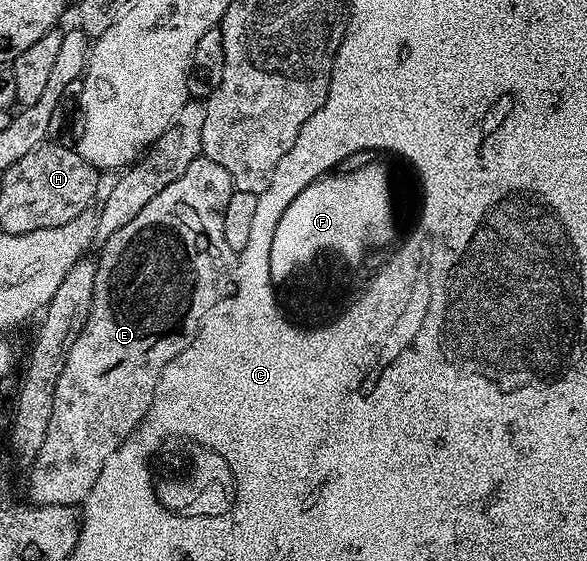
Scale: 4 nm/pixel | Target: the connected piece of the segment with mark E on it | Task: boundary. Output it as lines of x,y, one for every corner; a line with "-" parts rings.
200,156
197,160
193,160
193,164
189,164
189,168
185,172
185,176
181,176
181,180
173,180
173,184
169,184
169,188
165,188
157,196
153,196
153,200
149,200
149,204
145,204
145,208
141,208
141,212
137,212
137,216
133,216
133,220
129,220
129,224
125,224
125,228
113,232
113,236
109,236
107,241
102,243
103,255
97,258
95,268
93,308
89,312
89,320
85,324
85,328
81,328
81,336
77,336
77,344
73,344
73,348
69,348
69,360
65,360
61,380
57,380
57,392
53,392
53,416
49,416
49,432
45,436
45,444
41,444
41,452
37,452
35,461
29,466
31,475
27,478
27,494
31,497
28,499
34,505
78,507
87,501
93,484
97,484
97,476
101,476
101,468
105,468
105,460
109,460
109,456
113,456
113,452
117,452
119,445
131,435
131,431
143,421
144,416
149,412
161,372
174,358
181,356
181,352
185,352
185,348
189,348
191,341
200,337
203,321
208,314
218,307
215,305
223,297
224,301
232,293
236,283
237,251
229,248
229,243
225,240
225,204
229,204
232,189
229,172
225,172
225,168
221,168
221,164

